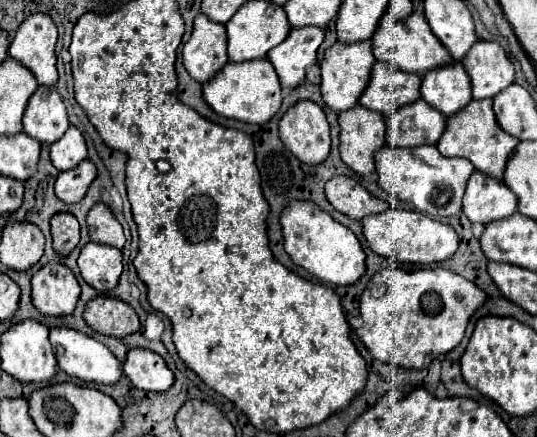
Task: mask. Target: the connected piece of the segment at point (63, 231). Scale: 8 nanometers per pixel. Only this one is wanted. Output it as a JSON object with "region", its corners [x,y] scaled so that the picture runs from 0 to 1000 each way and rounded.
{"region":[[[110,485],[95,503],[95,540],[99,540],[99,572],[110,586],[128,586],[136,568],[147,558],[147,508],[136,490]]]}

